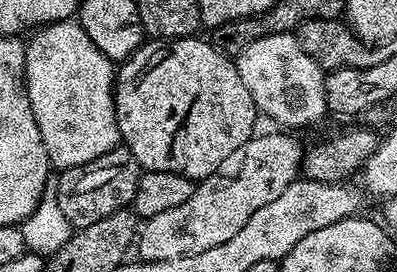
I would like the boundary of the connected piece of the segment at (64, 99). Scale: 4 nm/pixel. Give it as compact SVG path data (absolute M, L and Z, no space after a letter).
M60 19L58 23L40 28L25 49L25 92L29 94L31 109L47 149L47 157L54 168L82 167L95 157L103 157L119 145L121 134L117 128L117 110L113 104L115 90L115 63L108 59L91 37L73 19Z

